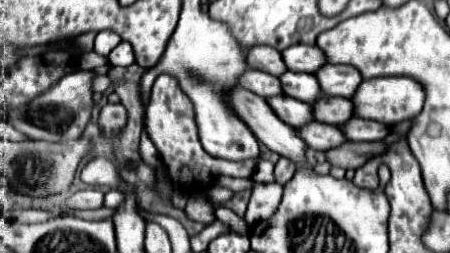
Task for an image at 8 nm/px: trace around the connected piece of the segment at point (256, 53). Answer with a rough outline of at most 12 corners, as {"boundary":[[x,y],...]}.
{"boundary":[[269,45],[247,51],[247,65],[279,77],[285,73],[281,53]]}

